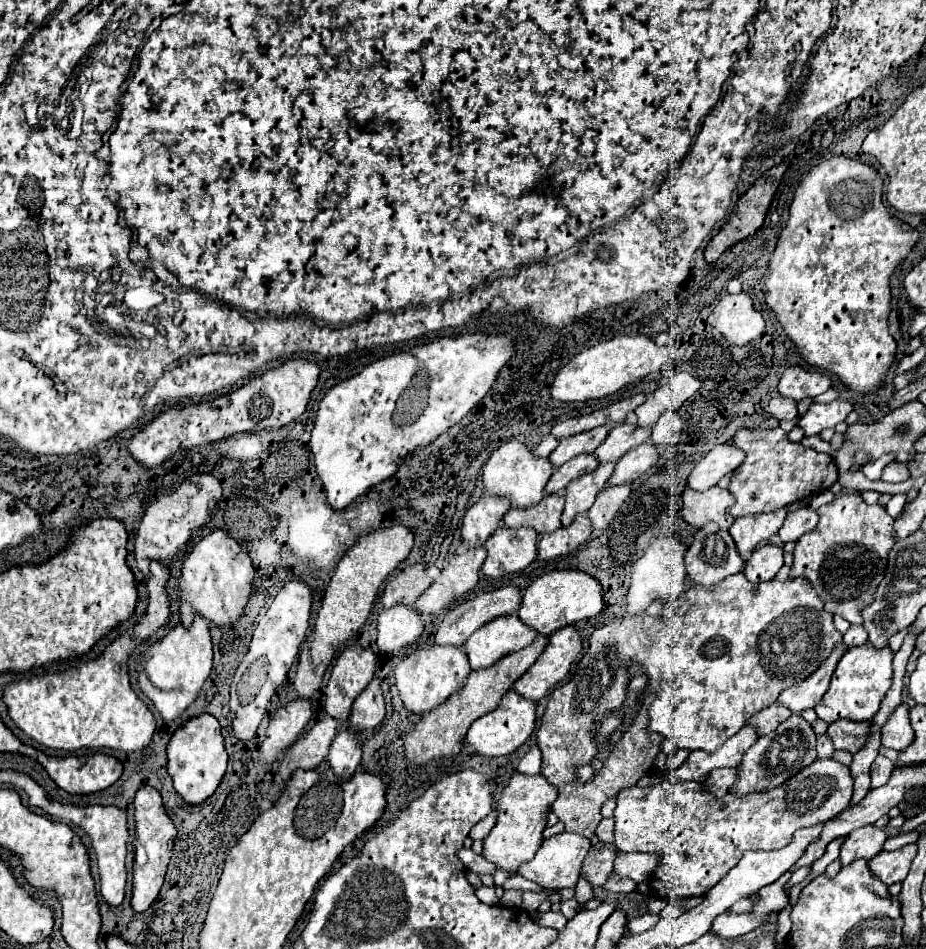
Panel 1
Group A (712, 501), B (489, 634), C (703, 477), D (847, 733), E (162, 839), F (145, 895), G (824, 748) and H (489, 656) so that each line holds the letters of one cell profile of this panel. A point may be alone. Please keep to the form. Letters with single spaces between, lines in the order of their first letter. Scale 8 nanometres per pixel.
A
B H
C
D
E F
G

